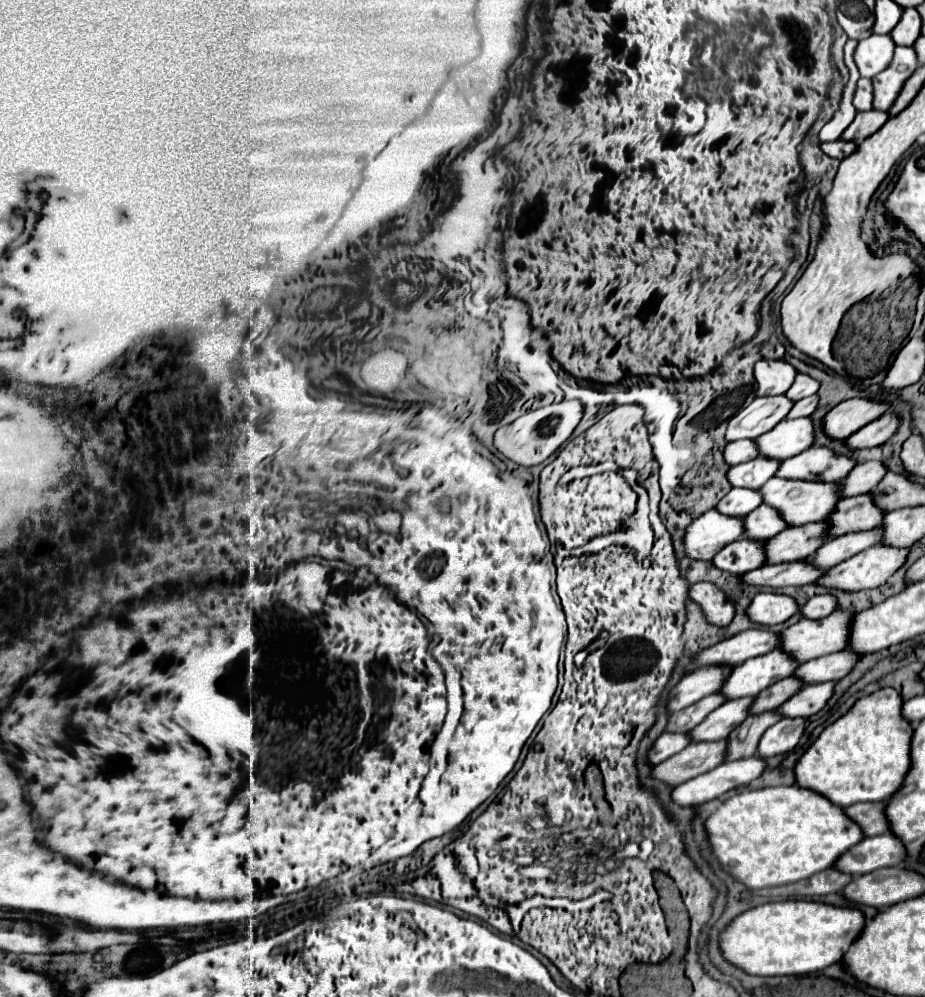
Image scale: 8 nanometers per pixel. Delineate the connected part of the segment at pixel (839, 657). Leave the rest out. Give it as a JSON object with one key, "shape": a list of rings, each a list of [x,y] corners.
{"shape":[[[840,650],[840,652],[826,654],[826,656],[800,664],[792,672],[792,676],[798,678],[802,684],[820,684],[820,682],[828,682],[828,680],[836,682],[852,670],[852,666],[856,664],[858,658],[860,656],[856,656],[854,652]]]}

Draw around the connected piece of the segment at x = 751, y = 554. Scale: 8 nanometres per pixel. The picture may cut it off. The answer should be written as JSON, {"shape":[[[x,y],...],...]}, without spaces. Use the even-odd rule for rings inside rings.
{"shape":[[[736,540],[726,544],[714,558],[710,560],[714,568],[730,574],[744,574],[754,568],[760,568],[760,544],[758,540]]]}

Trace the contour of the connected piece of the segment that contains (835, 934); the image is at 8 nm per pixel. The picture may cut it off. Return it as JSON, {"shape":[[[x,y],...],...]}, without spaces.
{"shape":[[[786,900],[786,902],[754,906],[738,914],[718,934],[718,946],[726,962],[744,970],[750,976],[800,976],[836,964],[846,944],[852,944],[852,940],[856,940],[862,928],[864,928],[864,916],[856,908],[838,908],[806,900]]]}

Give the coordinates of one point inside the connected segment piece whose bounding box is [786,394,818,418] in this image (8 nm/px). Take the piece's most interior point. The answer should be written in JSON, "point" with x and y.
{"point":[806,406]}

